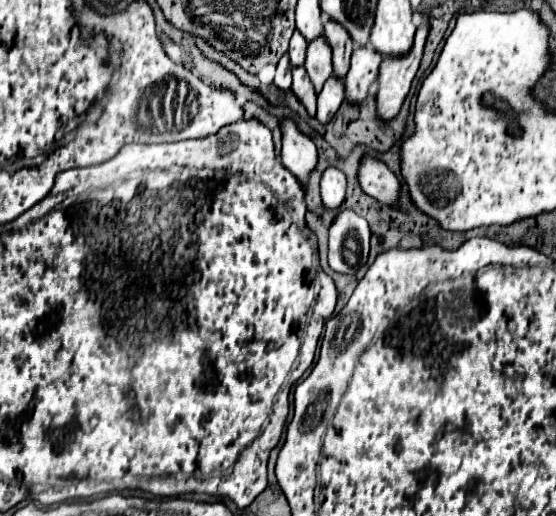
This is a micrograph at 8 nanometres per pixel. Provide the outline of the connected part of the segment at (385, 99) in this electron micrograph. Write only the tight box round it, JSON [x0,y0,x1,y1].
[376,20,428,122]

